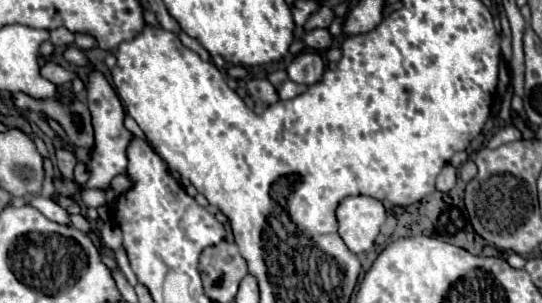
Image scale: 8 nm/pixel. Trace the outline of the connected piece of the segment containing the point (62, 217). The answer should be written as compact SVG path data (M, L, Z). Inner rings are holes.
M32 197L30 199L30 205L36 207L44 217L48 217L50 221L54 223L60 223L60 225L72 225L70 223L70 215L54 201L54 199L46 199L46 197Z

